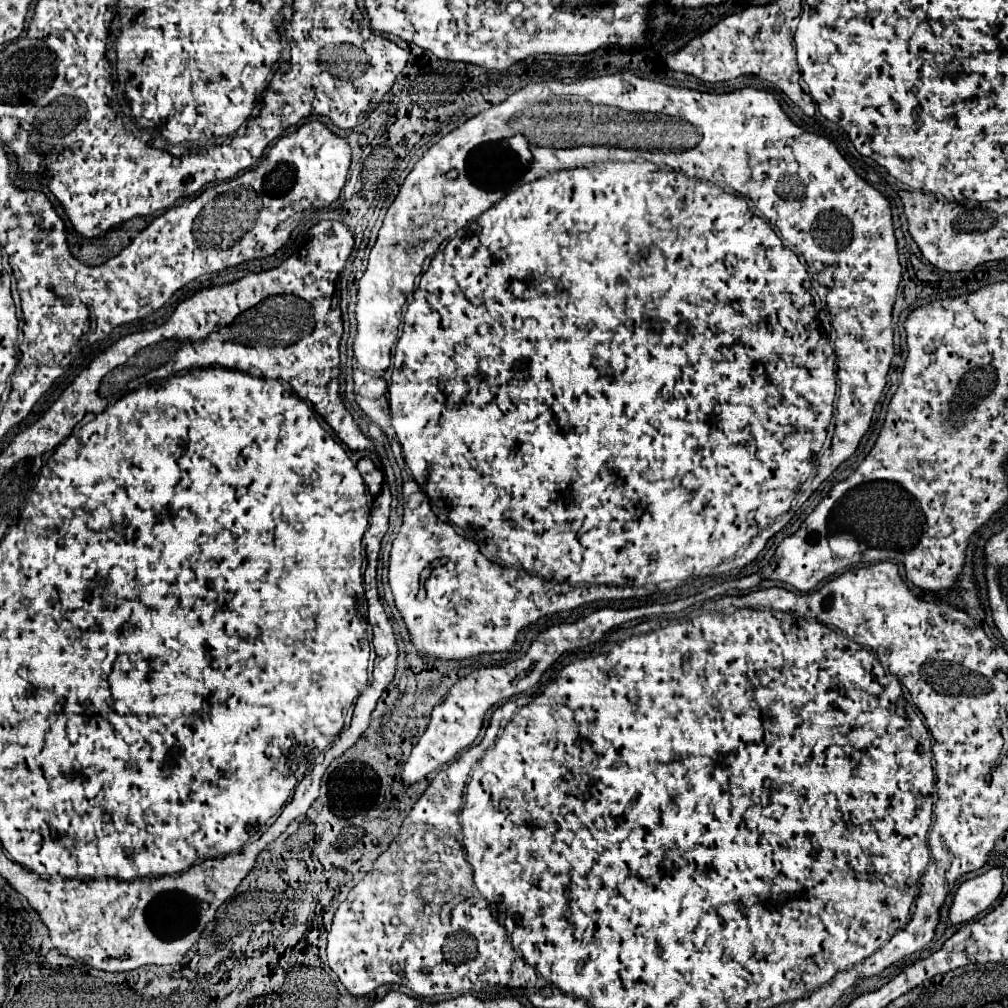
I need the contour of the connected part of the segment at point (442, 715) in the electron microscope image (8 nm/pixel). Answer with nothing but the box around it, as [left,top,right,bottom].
[403,609,635,787]

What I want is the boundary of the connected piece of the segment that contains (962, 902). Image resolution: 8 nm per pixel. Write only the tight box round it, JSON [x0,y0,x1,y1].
[949,867,1003,923]

